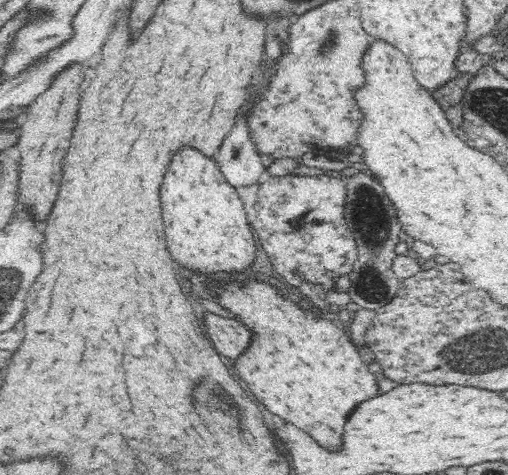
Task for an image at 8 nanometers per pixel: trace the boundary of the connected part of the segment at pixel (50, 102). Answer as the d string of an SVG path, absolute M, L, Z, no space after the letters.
M70 63L62 69L37 99L27 106L21 118L21 128L17 139L17 148L22 161L19 164L18 202L29 207L33 217L44 221L50 213L62 179L62 165L66 147L76 127L80 85L84 81L84 69L81 63Z

